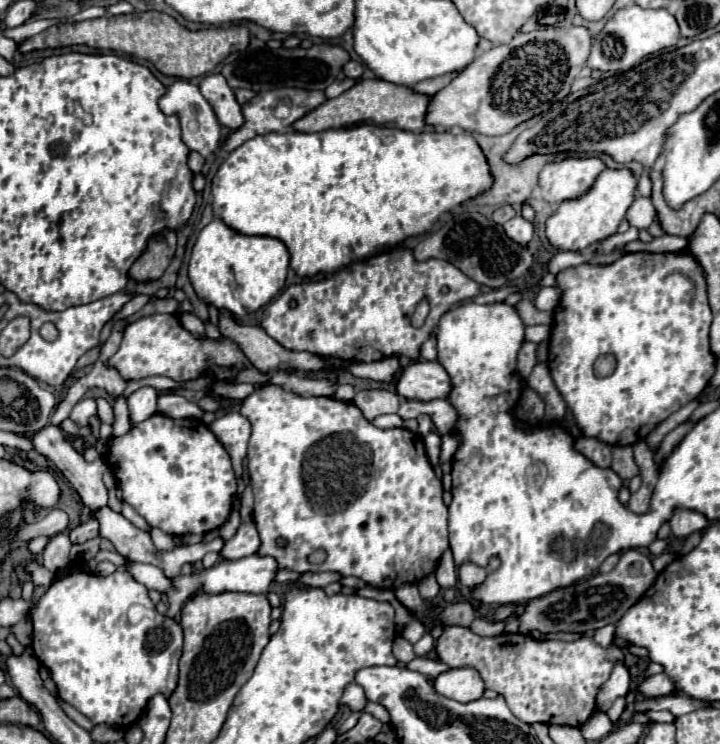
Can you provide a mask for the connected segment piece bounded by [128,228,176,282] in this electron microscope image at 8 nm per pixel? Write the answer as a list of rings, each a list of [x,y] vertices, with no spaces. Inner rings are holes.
[[[166,228],[166,232],[160,232],[148,240],[146,250],[142,252],[142,256],[138,256],[128,274],[138,282],[160,278],[166,266],[170,264],[174,250],[176,250],[176,232]]]

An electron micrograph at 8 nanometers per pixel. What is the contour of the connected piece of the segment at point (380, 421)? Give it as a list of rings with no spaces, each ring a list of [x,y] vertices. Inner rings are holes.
[[[384,414],[372,420],[374,426],[378,428],[400,428],[402,426],[402,418],[398,414]]]

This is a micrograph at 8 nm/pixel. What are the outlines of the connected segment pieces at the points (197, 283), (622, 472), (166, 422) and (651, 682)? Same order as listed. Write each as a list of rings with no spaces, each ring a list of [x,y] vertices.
[[[214,218],[196,238],[192,248],[188,276],[200,300],[244,316],[268,304],[286,284],[290,254],[284,242],[270,236],[244,236],[230,230],[220,218]]]
[[[614,446],[612,448],[612,466],[610,466],[622,480],[630,480],[632,476],[638,476],[638,466],[632,458],[632,446]]]
[[[154,414],[138,426],[130,428],[130,432],[124,436],[110,442],[108,464],[112,464],[112,470],[118,478],[122,498],[148,522],[148,526],[160,528],[170,536],[206,534],[218,530],[232,512],[236,478],[230,456],[202,420],[172,420],[164,414]]]
[[[656,674],[656,676],[648,676],[638,684],[638,692],[648,696],[648,698],[658,698],[658,696],[670,696],[674,694],[674,684],[670,682],[670,678],[666,674]]]

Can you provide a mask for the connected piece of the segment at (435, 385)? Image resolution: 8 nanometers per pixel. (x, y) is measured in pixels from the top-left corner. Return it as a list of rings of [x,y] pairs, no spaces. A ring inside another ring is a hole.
[[[412,362],[396,380],[396,392],[408,400],[444,400],[452,392],[452,380],[438,362]]]

